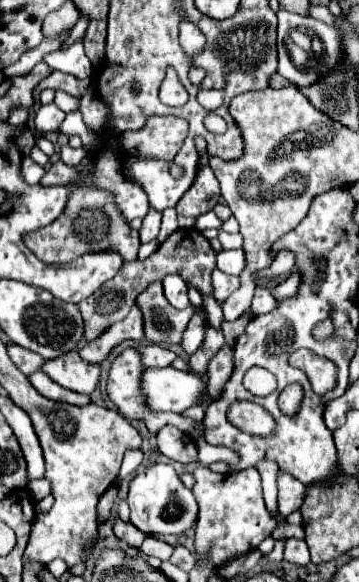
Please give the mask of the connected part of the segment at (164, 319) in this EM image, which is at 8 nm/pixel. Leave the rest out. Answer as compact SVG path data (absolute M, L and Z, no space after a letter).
M153 281L149 287L149 301L143 299L143 293L137 297L137 305L143 309L145 319L145 337L153 343L179 343L181 335L193 317L193 307L187 307L185 311L177 311L165 301L163 285L161 281Z

